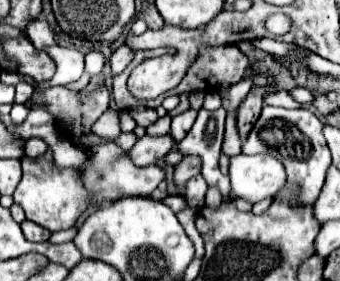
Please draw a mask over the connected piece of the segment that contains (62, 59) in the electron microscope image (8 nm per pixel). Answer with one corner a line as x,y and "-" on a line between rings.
52,46
46,52
56,62
56,74
54,74
52,80
48,80
44,84
34,84
34,86
70,84
70,82
76,82
82,76
82,70
84,70
84,54
80,50

